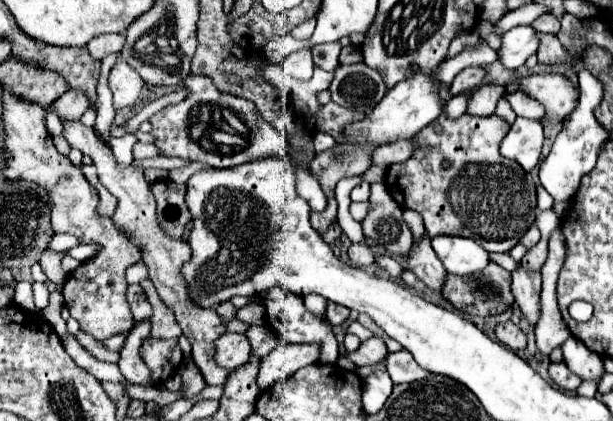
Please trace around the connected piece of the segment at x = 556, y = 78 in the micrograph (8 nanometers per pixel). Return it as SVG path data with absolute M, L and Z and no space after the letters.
M534 73L506 85L506 91L522 91L544 107L544 119L552 125L562 123L580 99L578 87L560 73Z

